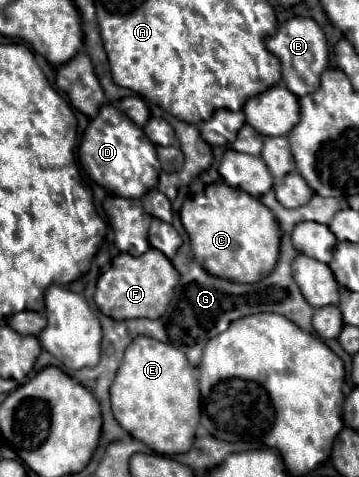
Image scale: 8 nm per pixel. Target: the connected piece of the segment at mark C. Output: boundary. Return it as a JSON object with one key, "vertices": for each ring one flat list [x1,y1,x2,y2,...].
{"vertices":[[208,184,201,194,185,199,180,219,190,236,194,260,212,276,250,284,268,276,276,266,280,250,278,222,270,208,258,198,244,194,244,190,234,190,228,184]]}

